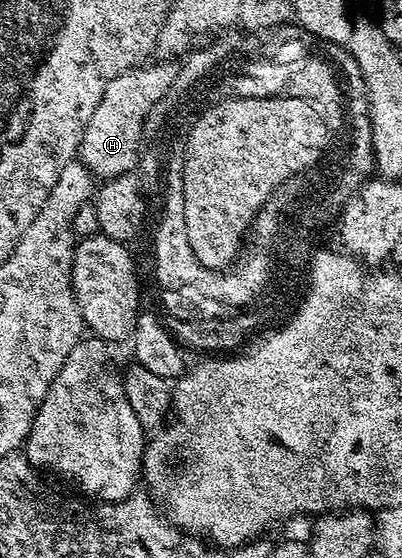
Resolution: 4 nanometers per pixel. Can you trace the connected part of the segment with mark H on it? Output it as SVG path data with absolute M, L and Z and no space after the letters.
M174 64L146 65L128 69L117 79L113 79L109 87L105 87L105 95L101 95L101 103L97 103L97 111L93 111L93 119L89 119L83 132L78 160L82 161L92 178L100 182L111 181L136 168L134 165L139 161L143 140L143 121L150 109L170 91L174 82Z

